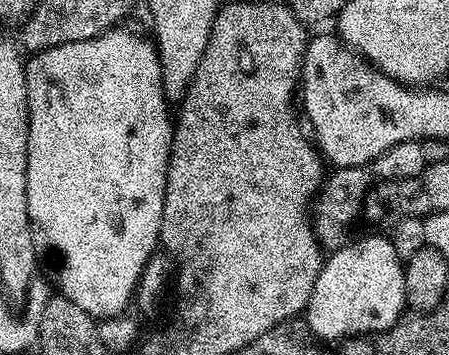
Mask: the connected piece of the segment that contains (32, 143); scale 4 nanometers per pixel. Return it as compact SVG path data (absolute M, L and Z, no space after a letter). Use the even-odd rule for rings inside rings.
M118 25L87 41L48 47L45 51L30 54L25 63L25 84L29 102L27 209L29 210L29 226L33 228L33 244L37 246L42 256L50 255L53 258L53 267L57 270L57 283L61 286L58 287L60 294L75 301L75 305L79 305L83 313L92 315L98 321L115 318L130 310L128 309L129 302L131 304L134 302L137 282L141 280L143 269L158 250L169 154L175 126L171 111L169 115L171 103L166 99L165 90L161 84L161 62L157 56L154 40L148 34L140 35L139 32L125 26L129 25Z

